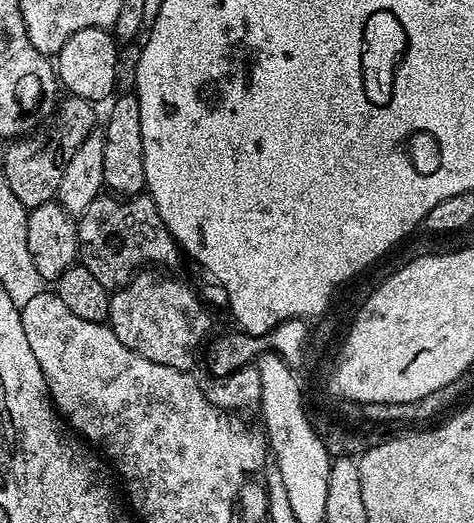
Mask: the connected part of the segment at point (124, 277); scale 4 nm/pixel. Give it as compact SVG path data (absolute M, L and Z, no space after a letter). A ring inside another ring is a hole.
M103 192L95 200L91 200L91 204L87 204L87 212L83 212L76 219L77 223L77 257L80 265L87 268L87 272L92 272L95 280L99 280L99 284L103 284L103 288L115 291L128 284L129 279L133 277L138 268L169 268L165 266L173 266L177 262L177 254L179 255L179 247L177 241L171 236L171 232L163 224L163 216L159 216L159 208L155 208L155 200L149 198L148 193L142 192L132 196L114 196L112 193Z

